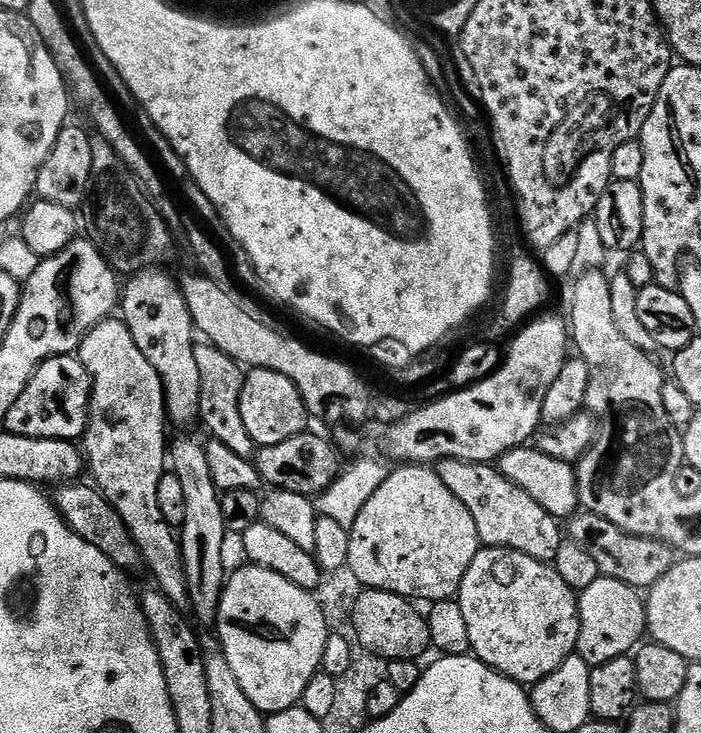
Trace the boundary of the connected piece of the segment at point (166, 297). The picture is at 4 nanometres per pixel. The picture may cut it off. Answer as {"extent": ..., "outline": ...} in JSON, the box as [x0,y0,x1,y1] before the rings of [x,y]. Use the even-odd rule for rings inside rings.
{"extent":[118,270,200,424],"outline":[[[161,270],[135,273],[118,296],[118,312],[128,328],[134,346],[153,367],[162,389],[162,408],[176,424],[197,423],[200,402],[200,375],[194,362],[194,329],[188,308],[173,282]]]}

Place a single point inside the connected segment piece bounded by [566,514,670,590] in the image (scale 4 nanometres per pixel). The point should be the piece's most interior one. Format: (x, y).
(632, 560)

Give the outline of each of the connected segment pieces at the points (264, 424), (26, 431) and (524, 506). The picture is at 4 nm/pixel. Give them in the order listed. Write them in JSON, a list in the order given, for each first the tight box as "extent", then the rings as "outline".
[{"extent":[239,368,306,448],"outline":[[[269,368],[251,369],[243,377],[239,407],[246,434],[251,438],[253,445],[260,448],[286,442],[286,438],[294,438],[305,431],[306,409],[300,391],[296,389],[290,378]]]},{"extent":[2,355,86,441],"outline":[[[75,355],[55,356],[42,362],[28,385],[18,394],[8,413],[2,417],[3,431],[22,434],[26,438],[54,438],[55,440],[79,441],[86,423],[86,373]]]},{"extent":[434,460,562,561],"outline":[[[441,460],[435,465],[434,471],[436,477],[466,506],[470,518],[474,518],[474,530],[476,536],[480,539],[481,545],[490,548],[509,548],[512,552],[521,552],[523,556],[529,556],[535,560],[551,561],[555,557],[557,549],[562,543],[562,536],[556,533],[557,521],[549,512],[542,510],[538,502],[525,495],[520,488],[511,484],[511,482],[489,463],[470,464],[466,460]]]}]

